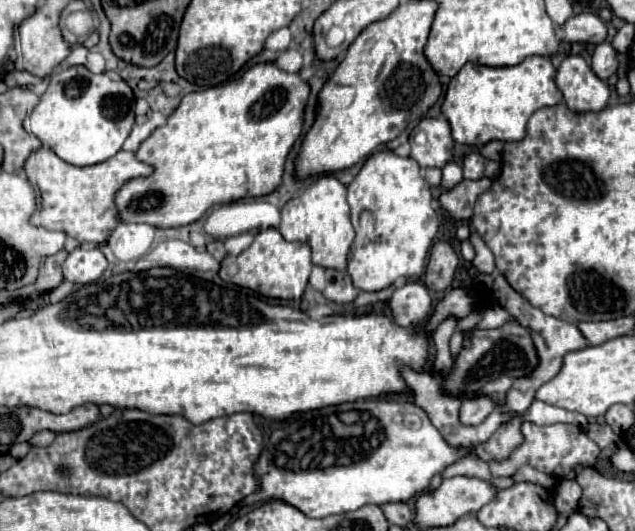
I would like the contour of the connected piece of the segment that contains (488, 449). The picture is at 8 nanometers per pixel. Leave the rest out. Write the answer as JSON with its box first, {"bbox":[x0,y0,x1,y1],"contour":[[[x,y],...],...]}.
{"bbox":[475,418,523,462],"contour":[[[521,418],[511,420],[509,424],[501,426],[487,442],[479,444],[475,450],[475,456],[483,462],[495,460],[507,460],[515,448],[519,448],[523,444],[523,434],[521,434]]]}

